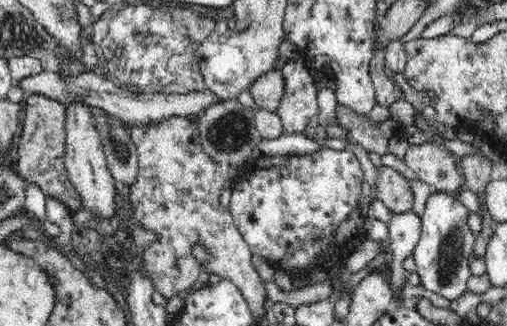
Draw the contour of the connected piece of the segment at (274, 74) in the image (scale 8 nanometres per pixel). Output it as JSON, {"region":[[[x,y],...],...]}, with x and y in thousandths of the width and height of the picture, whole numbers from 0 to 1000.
{"region":[[[536,215],[515,230],[489,273],[511,331],[535,347],[546,344],[562,282],[556,218]]]}

